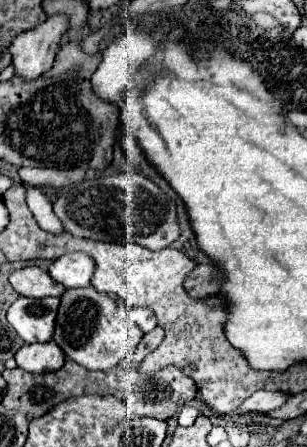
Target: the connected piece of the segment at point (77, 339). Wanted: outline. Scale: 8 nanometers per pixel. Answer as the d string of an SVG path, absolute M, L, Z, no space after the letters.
M95 288L65 290L57 314L57 328L53 340L65 352L87 370L109 370L135 352L143 332L139 326L129 324L117 316L117 304L113 298L97 294Z

